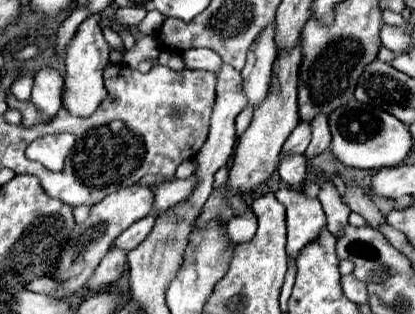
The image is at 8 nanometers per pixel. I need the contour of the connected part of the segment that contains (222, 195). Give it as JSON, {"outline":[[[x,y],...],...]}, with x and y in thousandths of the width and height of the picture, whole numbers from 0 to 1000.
{"outline":[[[723,124],[704,156],[680,156],[660,194],[655,213],[655,245],[665,245],[665,283],[646,290],[646,303],[636,309],[636,322],[612,347],[612,373],[602,404],[573,436],[569,475],[564,475],[564,506],[559,506],[559,532],[554,532],[554,557],[549,576],[535,602],[511,608],[511,621],[501,627],[472,717],[501,717],[506,704],[530,704],[535,717],[545,717],[559,691],[564,672],[554,659],[554,627],[569,615],[588,615],[588,608],[607,608],[612,596],[641,583],[655,551],[670,532],[670,487],[680,455],[689,449],[689,436],[708,417],[708,404],[723,392],[718,385],[718,328],[713,328],[713,264],[718,264],[718,213],[723,213],[723,188],[728,188],[728,162],[723,162]]]}

